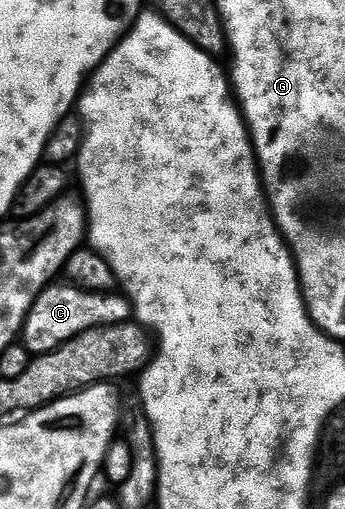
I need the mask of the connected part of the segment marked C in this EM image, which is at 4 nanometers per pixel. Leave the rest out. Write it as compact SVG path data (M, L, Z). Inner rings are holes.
M56 282L45 288L28 312L22 333L22 343L33 357L52 352L58 346L70 342L75 336L91 328L126 324L133 319L132 301L123 294L90 292L79 286L60 283Z

